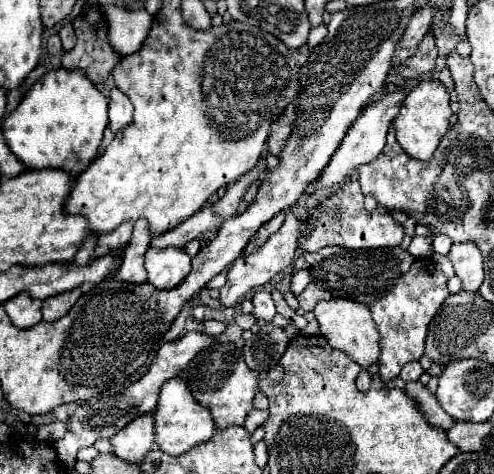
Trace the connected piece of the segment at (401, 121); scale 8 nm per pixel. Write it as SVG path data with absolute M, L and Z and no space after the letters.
M425 80L407 94L399 116L393 120L397 142L411 158L429 160L437 144L441 142L443 134L449 130L449 116L451 116L451 106L449 106L449 92L445 90L445 86L439 80Z

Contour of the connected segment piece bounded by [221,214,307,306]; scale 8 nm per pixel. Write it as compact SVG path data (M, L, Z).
M287 214L283 226L279 228L277 234L273 234L255 254L249 254L249 256L239 256L229 272L227 272L227 282L225 286L221 288L221 302L223 306L237 306L249 292L251 288L259 288L263 284L267 284L269 280L273 280L279 272L283 272L285 268L291 266L293 262L293 256L295 256L295 250L299 248L299 238L307 234L307 224L305 222L299 222L293 214Z

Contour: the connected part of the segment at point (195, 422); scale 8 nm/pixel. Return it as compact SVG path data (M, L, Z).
M171 378L161 386L161 394L157 400L157 408L153 414L155 420L155 442L157 446L169 454L169 456L181 456L193 446L209 440L215 434L215 424L211 418L211 412L197 404L193 394L189 392L185 380Z

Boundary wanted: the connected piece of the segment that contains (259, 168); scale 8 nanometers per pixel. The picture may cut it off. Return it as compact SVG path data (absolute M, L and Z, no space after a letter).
M261 160L253 170L249 170L247 174L243 174L237 182L233 182L233 184L227 188L227 194L213 204L213 214L217 214L217 216L223 218L223 220L235 216L235 214L237 214L237 208L239 208L239 204L241 204L241 200L243 200L243 194L245 194L245 190L249 188L249 184L251 184L253 180L257 180L257 178L263 180L263 178L265 178L265 172L267 172L267 166L265 166L265 160Z

